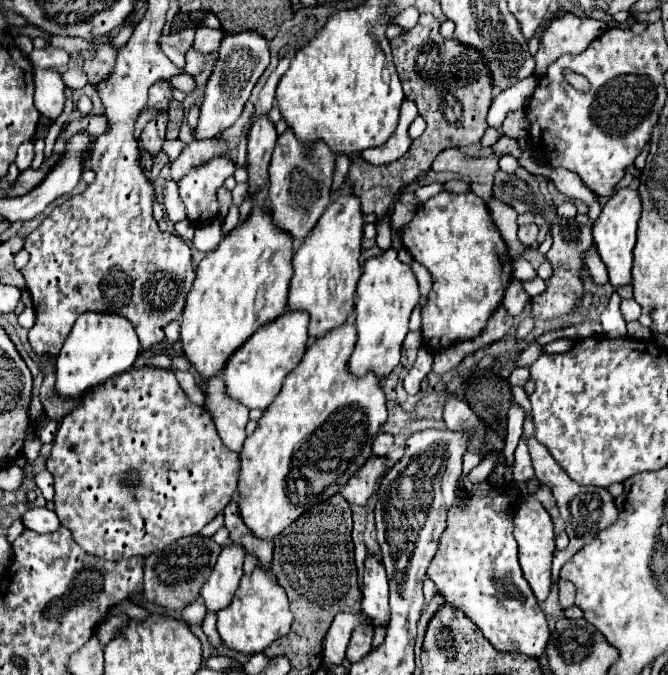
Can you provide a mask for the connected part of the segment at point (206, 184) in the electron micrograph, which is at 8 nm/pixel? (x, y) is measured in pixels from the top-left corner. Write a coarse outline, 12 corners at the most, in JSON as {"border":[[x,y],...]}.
{"border":[[211,160],[177,182],[191,222],[217,218],[215,192],[233,160]]}

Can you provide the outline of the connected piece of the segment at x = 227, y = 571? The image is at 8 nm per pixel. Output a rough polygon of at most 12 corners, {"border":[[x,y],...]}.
{"border":[[223,546],[201,598],[217,612],[231,602],[247,552]]}

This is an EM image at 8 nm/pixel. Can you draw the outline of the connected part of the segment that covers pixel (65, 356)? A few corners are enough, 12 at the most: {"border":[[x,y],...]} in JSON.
{"border":[[83,312],[57,356],[61,396],[127,372],[139,338],[119,314]]}

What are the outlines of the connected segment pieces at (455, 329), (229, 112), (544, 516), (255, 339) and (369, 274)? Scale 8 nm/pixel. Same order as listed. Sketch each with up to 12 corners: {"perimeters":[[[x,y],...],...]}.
{"perimeters":[[[439,192],[403,228],[433,276],[435,354],[479,336],[511,282],[487,204]],[[257,32],[225,34],[195,140],[235,124],[269,66]],[[525,498],[515,514],[519,564],[533,594],[551,592],[553,522]],[[287,310],[223,366],[227,394],[267,410],[307,348],[309,314]],[[393,248],[357,284],[353,374],[401,358],[419,284]]]}

